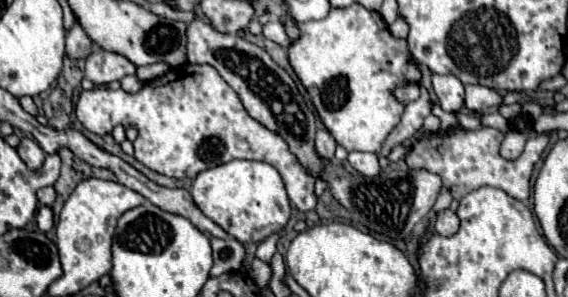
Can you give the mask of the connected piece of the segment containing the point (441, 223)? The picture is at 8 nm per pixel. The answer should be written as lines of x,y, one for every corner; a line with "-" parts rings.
451,209
439,211
435,215
435,231
437,233
441,233
441,235
453,235
457,229
459,229
459,221
457,221
457,215

